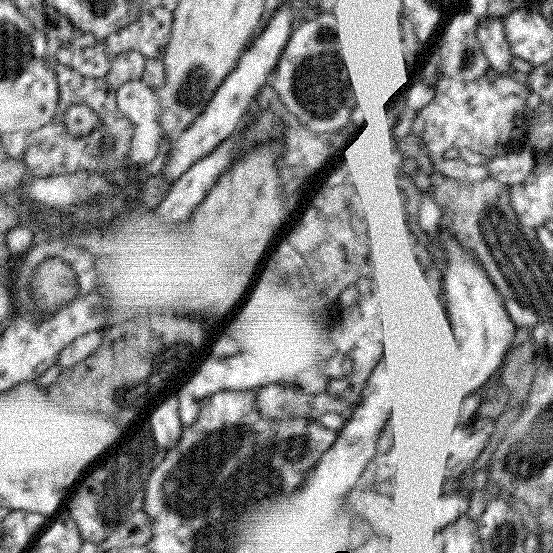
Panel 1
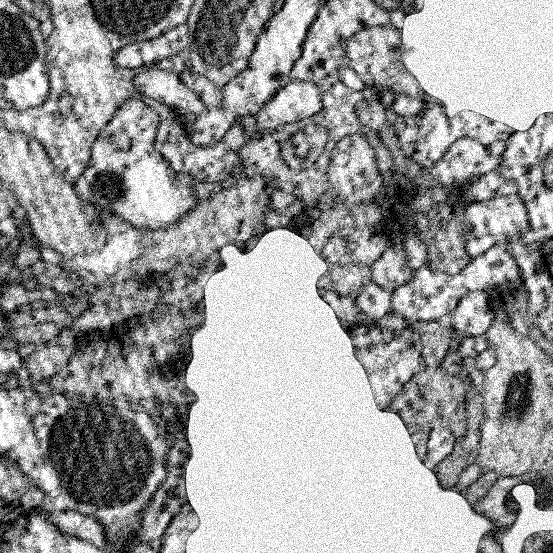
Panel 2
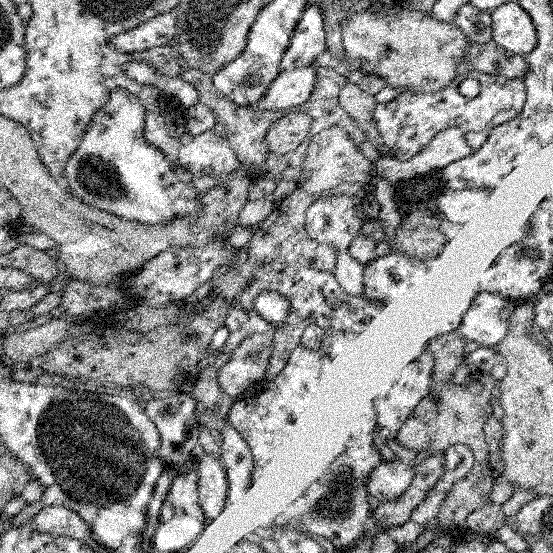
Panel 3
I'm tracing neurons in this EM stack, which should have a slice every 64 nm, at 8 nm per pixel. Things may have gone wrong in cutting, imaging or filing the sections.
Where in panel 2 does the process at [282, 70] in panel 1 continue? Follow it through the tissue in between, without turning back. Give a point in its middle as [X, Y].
[322, 51]

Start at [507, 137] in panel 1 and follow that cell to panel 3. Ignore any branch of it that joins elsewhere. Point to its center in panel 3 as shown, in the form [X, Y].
[408, 122]

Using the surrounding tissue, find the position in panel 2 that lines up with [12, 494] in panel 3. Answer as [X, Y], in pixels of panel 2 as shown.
[16, 498]

